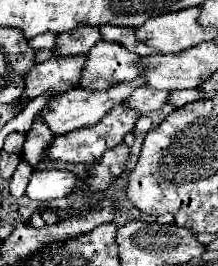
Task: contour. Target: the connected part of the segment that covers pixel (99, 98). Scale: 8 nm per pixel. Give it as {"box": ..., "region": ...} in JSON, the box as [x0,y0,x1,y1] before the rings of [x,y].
{"box":[41,77,143,135],"region":[[[137,77],[131,83],[119,83],[115,87],[111,87],[109,91],[89,91],[89,89],[69,89],[67,93],[59,93],[57,97],[53,97],[43,109],[41,109],[41,119],[45,125],[49,125],[49,129],[55,135],[63,135],[69,133],[73,129],[83,129],[87,125],[95,125],[95,121],[101,121],[101,117],[115,105],[119,105],[127,95],[133,93],[133,89],[143,85],[143,77]]]}

